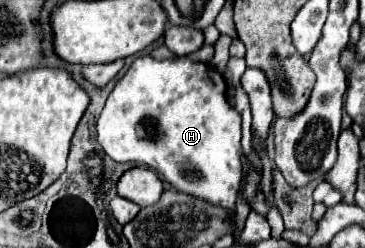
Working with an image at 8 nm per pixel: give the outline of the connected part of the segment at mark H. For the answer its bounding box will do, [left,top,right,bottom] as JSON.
[98,56,242,218]

